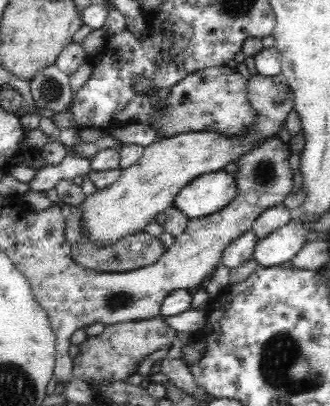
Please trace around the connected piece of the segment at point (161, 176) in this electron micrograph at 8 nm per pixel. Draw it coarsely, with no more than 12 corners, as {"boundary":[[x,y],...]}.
{"boundary":[[280,73],[252,74],[241,134],[156,139],[85,196],[86,236],[146,229],[195,177],[274,139],[294,108]]}

